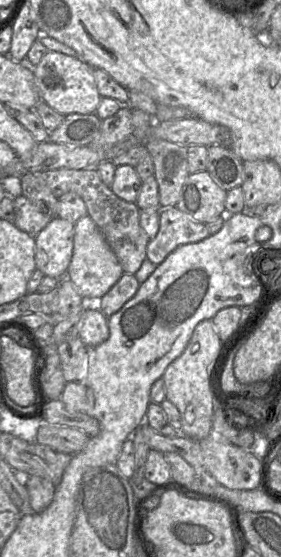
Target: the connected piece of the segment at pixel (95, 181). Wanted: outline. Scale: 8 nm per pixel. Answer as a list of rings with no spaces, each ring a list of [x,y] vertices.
[[[56,169],[33,172],[42,178],[56,198],[68,192],[77,193],[84,201],[88,216],[98,226],[112,251],[115,253],[124,273],[135,274],[146,258],[150,238],[140,226],[140,209],[136,203],[119,198],[110,187],[105,185],[97,169]]]

